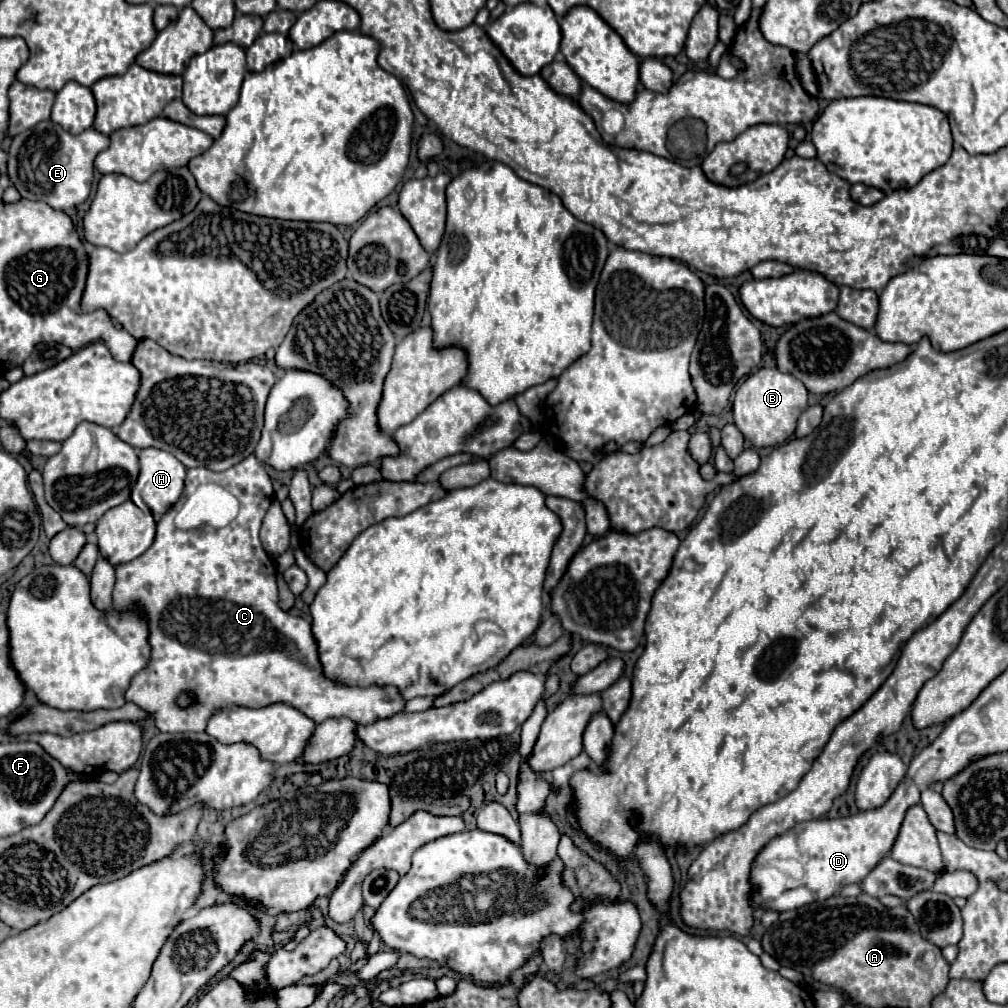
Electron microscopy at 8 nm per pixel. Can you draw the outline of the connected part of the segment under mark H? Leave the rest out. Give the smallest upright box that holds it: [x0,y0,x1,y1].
[137,447,187,515]

